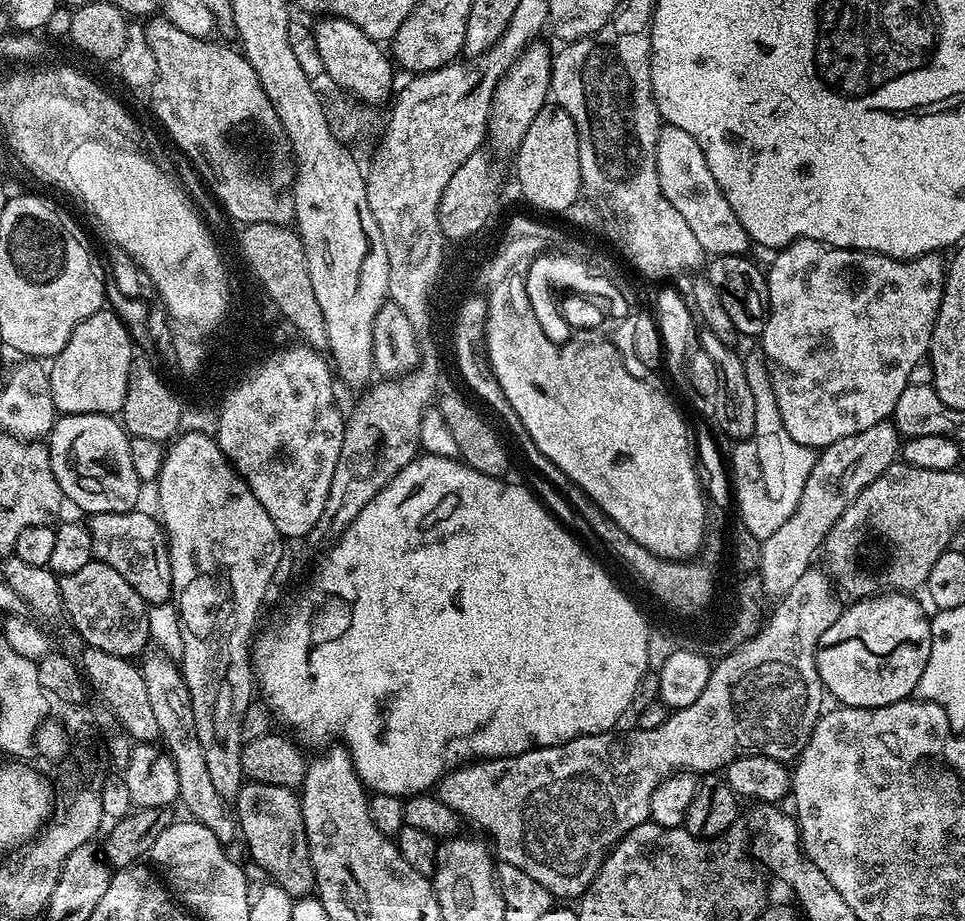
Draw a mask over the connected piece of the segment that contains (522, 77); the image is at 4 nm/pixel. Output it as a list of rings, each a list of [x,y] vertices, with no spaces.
[[[533,42],[510,66],[510,70],[500,79],[496,93],[492,99],[492,113],[488,119],[488,136],[502,151],[515,153],[520,147],[522,138],[526,138],[526,130],[530,130],[530,122],[538,118],[538,114],[549,103],[552,91],[552,57],[553,53],[541,42]]]

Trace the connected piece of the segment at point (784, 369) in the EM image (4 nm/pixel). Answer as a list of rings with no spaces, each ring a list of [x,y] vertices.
[[[796,240],[793,244],[788,244],[775,253],[776,256],[772,260],[772,265],[767,265],[766,275],[768,278],[768,317],[766,318],[766,326],[764,331],[758,337],[758,343],[764,347],[762,356],[772,369],[770,372],[772,378],[772,389],[776,395],[778,402],[778,414],[782,414],[782,426],[786,426],[786,434],[790,434],[790,438],[794,438],[794,442],[798,442],[802,446],[813,450],[823,450],[830,447],[834,442],[838,442],[842,438],[846,438],[850,434],[858,434],[862,430],[870,430],[870,426],[875,424],[883,424],[893,415],[898,398],[902,392],[906,390],[908,384],[913,379],[912,371],[920,364],[920,359],[929,355],[932,346],[932,331],[934,330],[934,322],[938,318],[938,310],[942,302],[942,294],[944,293],[944,273],[946,271],[946,260],[943,255],[929,254],[927,256],[915,256],[912,260],[895,260],[889,256],[883,256],[877,252],[860,252],[856,248],[835,248],[832,244],[823,244],[817,240]]]

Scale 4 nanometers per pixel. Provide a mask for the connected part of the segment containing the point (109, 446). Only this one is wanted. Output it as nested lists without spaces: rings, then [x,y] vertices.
[[[60,414],[56,417],[56,423],[52,426],[52,431],[46,437],[46,447],[48,456],[52,459],[52,469],[54,470],[54,478],[58,478],[58,486],[64,491],[65,497],[69,501],[72,500],[87,514],[95,514],[97,512],[130,512],[137,507],[136,504],[140,500],[140,491],[142,485],[138,474],[134,474],[134,462],[130,462],[130,446],[128,445],[130,437],[124,430],[123,423],[115,415],[103,416],[102,414]]]

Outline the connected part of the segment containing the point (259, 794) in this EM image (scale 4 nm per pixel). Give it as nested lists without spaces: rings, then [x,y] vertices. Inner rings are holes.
[[[257,780],[241,785],[234,801],[238,832],[252,860],[273,884],[282,886],[293,898],[307,896],[315,889],[316,875],[306,838],[299,795],[291,788],[263,784]]]

